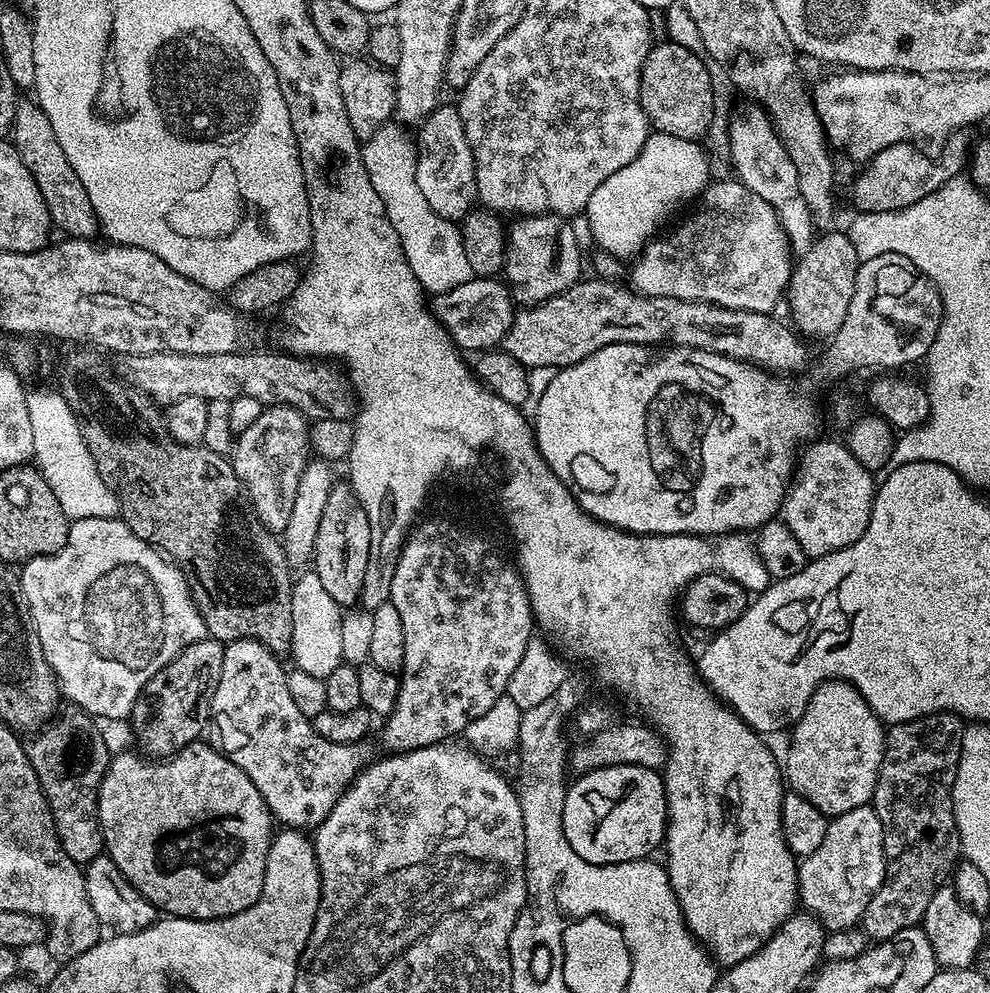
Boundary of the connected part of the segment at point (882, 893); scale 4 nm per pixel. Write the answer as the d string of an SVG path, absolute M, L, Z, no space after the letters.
M938 712L930 716L919 716L919 718L910 722L893 724L887 729L886 739L884 741L884 753L882 754L882 762L880 763L880 773L876 779L876 789L872 795L871 802L871 807L876 809L878 818L882 822L882 830L884 831L884 884L874 894L874 898L870 900L868 908L862 917L862 927L869 941L892 940L898 933L904 932L908 928L917 927L923 921L926 914L926 906L937 890L938 881L936 879L939 878L940 871L950 871L952 863L956 860L956 856L958 860L958 857L961 855L960 833L956 830L956 815L952 809L952 787L956 781L956 771L958 770L958 762L960 761L960 747L962 746L965 727L965 721L961 717L950 712Z

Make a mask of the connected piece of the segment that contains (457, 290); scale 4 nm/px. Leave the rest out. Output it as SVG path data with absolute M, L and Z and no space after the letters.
M469 278L462 282L462 286L454 286L449 292L441 292L435 297L436 300L431 301L431 311L443 324L457 348L480 354L503 345L518 308L517 305L512 305L514 296L509 285L499 284L500 282L496 278Z

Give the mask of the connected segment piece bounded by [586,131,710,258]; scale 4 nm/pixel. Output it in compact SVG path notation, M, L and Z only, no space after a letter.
M653 131L642 146L638 158L630 166L622 166L618 174L610 174L594 194L586 209L592 236L612 256L635 258L645 244L661 231L660 227L683 204L699 197L710 183L708 156L694 140L674 138Z

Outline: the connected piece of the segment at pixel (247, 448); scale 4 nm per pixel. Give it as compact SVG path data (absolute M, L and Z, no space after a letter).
M286 404L265 407L260 417L239 433L230 456L251 511L276 534L283 534L286 522L290 522L300 475L310 459L309 427L309 421L297 408Z

